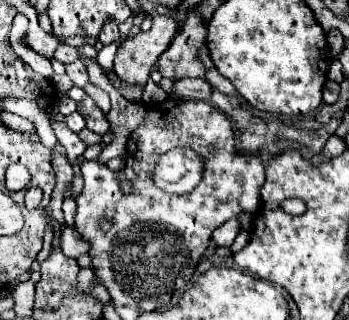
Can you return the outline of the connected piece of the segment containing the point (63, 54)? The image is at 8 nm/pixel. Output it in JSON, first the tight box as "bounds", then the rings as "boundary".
{"bounds":[55,44,79,64],"boundary":[[[61,44],[61,46],[55,50],[55,58],[57,58],[59,62],[63,62],[63,64],[69,64],[69,62],[73,62],[73,60],[79,58],[79,52],[77,52],[77,48],[73,48],[73,46],[69,46],[69,44]]]}

